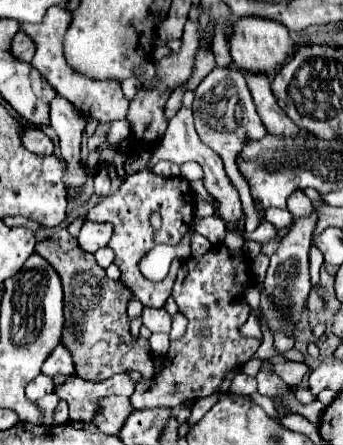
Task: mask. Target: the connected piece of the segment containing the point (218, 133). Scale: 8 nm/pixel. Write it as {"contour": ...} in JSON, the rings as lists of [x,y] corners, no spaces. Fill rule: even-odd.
{"contour":[[[215,68],[211,74],[205,76],[205,80],[195,90],[193,118],[195,118],[195,130],[201,138],[201,142],[207,144],[213,152],[217,152],[221,156],[227,176],[239,192],[246,216],[245,230],[247,232],[254,231],[260,224],[260,214],[255,210],[247,181],[242,174],[239,174],[239,170],[235,166],[235,158],[241,152],[241,146],[245,146],[245,142],[249,138],[261,140],[267,134],[267,128],[255,110],[253,98],[249,94],[249,88],[245,86],[245,78],[241,78],[239,70]]]}

